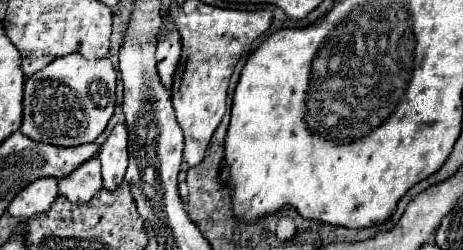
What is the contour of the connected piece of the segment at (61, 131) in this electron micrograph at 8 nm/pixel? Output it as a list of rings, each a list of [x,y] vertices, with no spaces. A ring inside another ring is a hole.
[[[78,53],[58,57],[26,79],[20,131],[34,141],[60,147],[92,143],[114,113],[114,89],[116,71],[110,59],[88,61]]]

